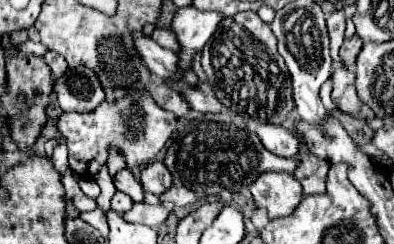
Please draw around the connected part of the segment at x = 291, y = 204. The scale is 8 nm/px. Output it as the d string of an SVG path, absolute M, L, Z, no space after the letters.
M268 171L262 173L252 185L250 193L254 197L256 207L264 207L270 219L290 215L300 203L302 185L290 173Z

